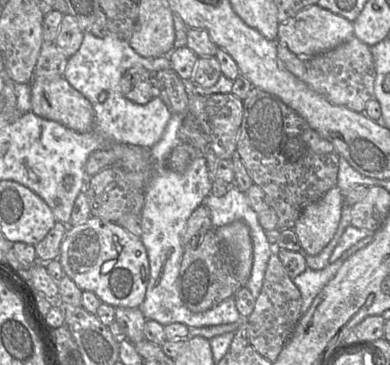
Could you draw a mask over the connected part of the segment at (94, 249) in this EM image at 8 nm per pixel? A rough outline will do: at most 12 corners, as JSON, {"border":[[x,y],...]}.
{"border":[[91,216],[59,261],[82,291],[139,308],[150,266],[140,237]]}

